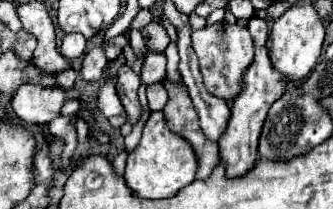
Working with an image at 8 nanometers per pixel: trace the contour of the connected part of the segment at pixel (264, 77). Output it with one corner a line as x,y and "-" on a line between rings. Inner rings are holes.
254,16
248,22
248,30
254,38
254,48
256,48
256,56
252,66
248,68
248,72
244,74
244,90
240,92
240,96
234,100
232,104
232,116
228,122
226,132
222,134
222,138
218,140
220,144
220,158
228,164
226,174
230,178
238,178
244,176
256,162
258,158
258,138
260,138
260,130
262,124
266,120
266,114
272,106
272,102
276,102
288,88
288,82
282,82
282,74
278,74
278,70
274,70
274,66
270,66
270,58
266,54
266,38
268,38
268,24

